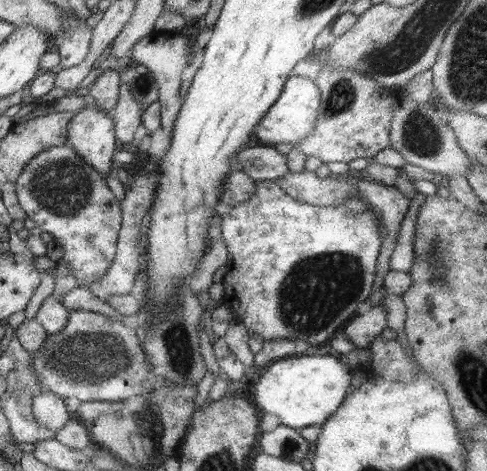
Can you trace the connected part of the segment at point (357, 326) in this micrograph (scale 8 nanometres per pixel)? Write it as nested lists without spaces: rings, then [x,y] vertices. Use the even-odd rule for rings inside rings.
[[[380,301],[362,315],[352,316],[352,320],[345,326],[343,332],[353,344],[353,349],[359,351],[368,347],[386,326],[386,309]]]

